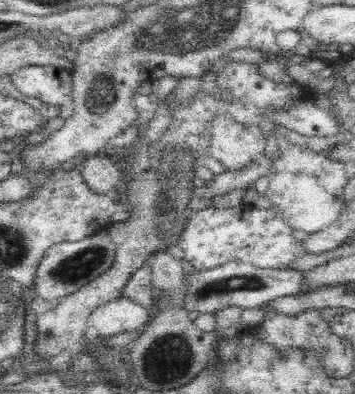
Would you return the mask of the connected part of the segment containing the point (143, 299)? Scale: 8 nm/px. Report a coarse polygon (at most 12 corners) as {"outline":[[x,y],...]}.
{"outline":[[137,268],[123,285],[123,296],[152,312],[156,293],[152,270]]}

